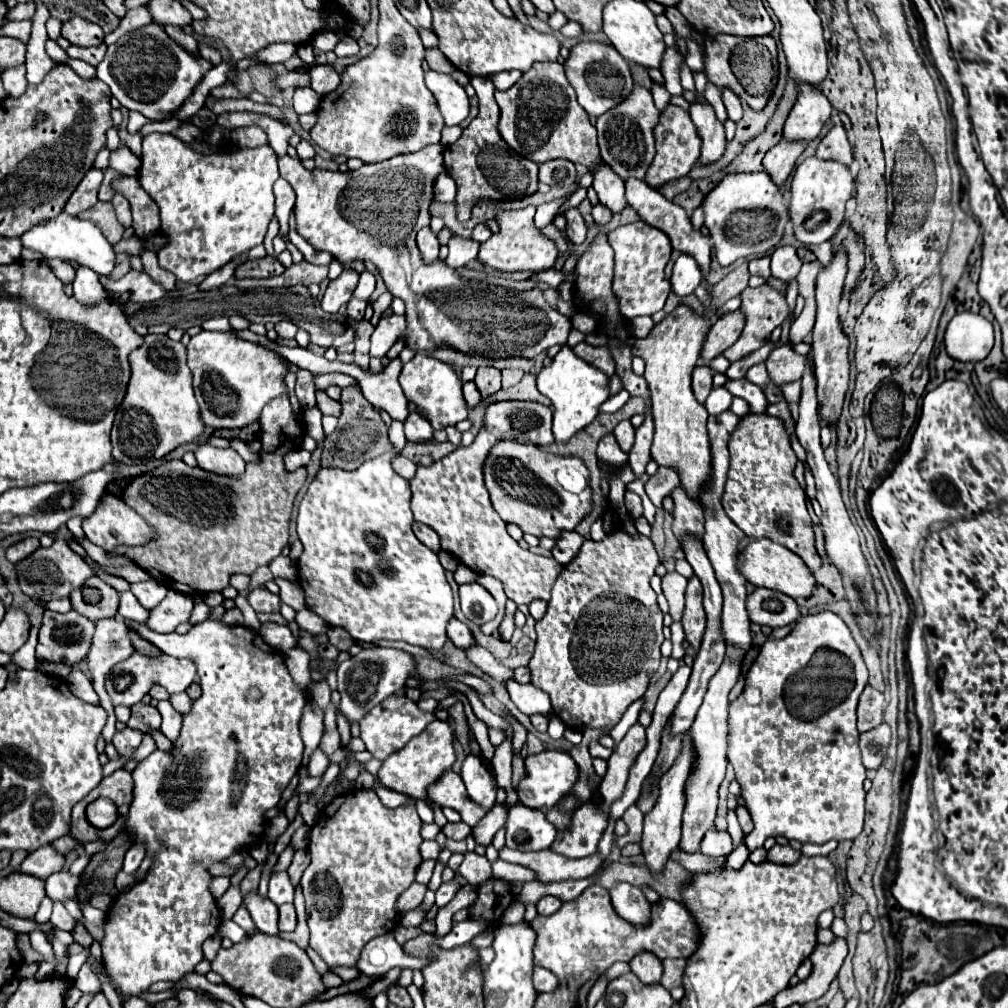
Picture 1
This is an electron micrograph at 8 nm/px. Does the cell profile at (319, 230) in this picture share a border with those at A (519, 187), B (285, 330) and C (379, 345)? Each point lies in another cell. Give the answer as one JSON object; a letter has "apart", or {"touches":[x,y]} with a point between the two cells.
{"A":{"touches":[444,160]},"B":"apart","C":{"touches":[406,325]}}

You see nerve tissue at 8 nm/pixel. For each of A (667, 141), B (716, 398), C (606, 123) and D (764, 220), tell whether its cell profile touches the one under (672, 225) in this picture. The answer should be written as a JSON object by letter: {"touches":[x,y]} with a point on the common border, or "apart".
{"A":{"touches":[649,185]},"B":"apart","C":{"touches":[634,177]},"D":{"touches":[711,243]}}

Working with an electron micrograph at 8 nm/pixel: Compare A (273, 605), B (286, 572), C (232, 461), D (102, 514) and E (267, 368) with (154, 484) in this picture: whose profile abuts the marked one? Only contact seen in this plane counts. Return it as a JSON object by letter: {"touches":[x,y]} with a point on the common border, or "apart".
{"A":{"touches":[256,587]},"B":{"touches":[270,569]},"C":{"touches":[221,473]},"D":{"touches":[144,519]},"E":{"touches":[268,400]}}

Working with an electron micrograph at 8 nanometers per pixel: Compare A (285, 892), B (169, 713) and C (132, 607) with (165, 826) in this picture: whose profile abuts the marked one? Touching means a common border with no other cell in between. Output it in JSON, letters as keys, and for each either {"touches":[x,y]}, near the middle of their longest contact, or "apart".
{"A":"apart","B":{"touches":[180,729]},"C":{"touches":[134,621]}}

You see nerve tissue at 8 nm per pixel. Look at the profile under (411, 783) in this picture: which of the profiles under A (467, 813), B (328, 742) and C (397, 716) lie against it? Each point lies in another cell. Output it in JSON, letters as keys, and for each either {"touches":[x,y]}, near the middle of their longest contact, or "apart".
{"A":{"touches":[432,783]},"B":"apart","C":{"touches":[408,740]}}

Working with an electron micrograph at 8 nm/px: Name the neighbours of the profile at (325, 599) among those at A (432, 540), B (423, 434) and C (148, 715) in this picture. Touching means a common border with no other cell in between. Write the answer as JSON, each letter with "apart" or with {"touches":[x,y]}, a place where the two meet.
{"A":{"touches":[419,539]},"B":{"touches":[404,432]},"C":"apart"}

